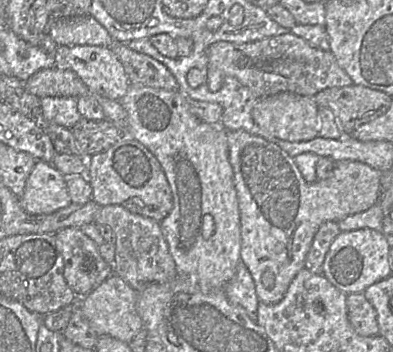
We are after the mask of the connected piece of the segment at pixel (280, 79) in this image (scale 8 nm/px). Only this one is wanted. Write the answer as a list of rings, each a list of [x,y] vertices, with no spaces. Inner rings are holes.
[[[291,32],[242,44],[218,41],[209,46],[207,56],[207,85],[212,92],[221,88],[227,76],[236,78],[257,98],[282,92],[313,97],[327,88],[353,84],[330,50],[321,50]]]

